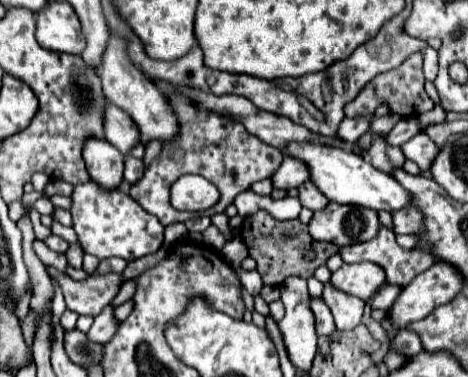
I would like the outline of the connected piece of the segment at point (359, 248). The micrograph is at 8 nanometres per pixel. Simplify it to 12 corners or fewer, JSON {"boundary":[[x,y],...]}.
{"boundary":[[381,226],[377,238],[343,246],[347,264],[379,264],[387,282],[407,286],[437,258],[423,248],[401,248]]}

